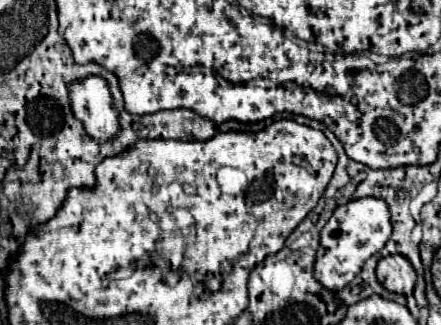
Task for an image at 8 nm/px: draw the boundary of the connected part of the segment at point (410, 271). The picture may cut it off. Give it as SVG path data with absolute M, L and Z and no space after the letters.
M389 255L383 257L377 265L377 279L379 283L393 293L411 295L415 287L415 269L403 255Z

